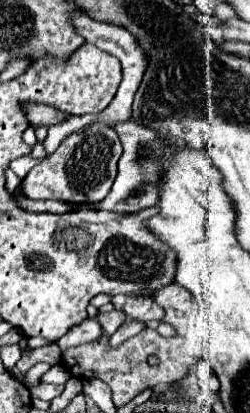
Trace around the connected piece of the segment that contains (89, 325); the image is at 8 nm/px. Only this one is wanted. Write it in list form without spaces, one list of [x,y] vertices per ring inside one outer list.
[[[87,317],[83,323],[79,323],[79,327],[75,327],[75,329],[71,327],[71,331],[67,331],[65,337],[57,343],[59,343],[61,351],[65,351],[69,347],[77,347],[77,345],[83,345],[83,343],[95,341],[95,339],[101,337],[101,333],[103,333],[103,329],[101,329],[99,321],[93,319],[93,317]]]

